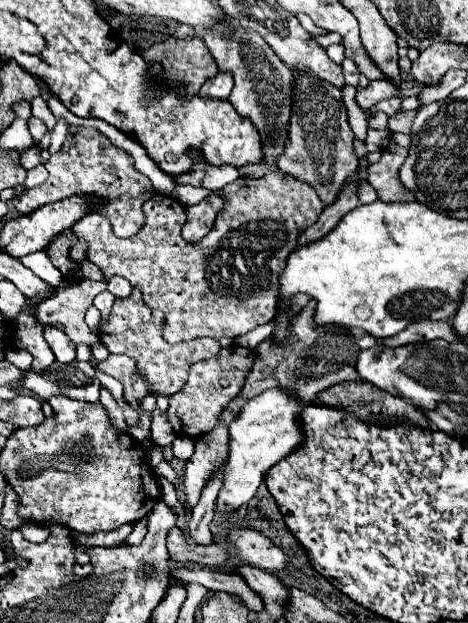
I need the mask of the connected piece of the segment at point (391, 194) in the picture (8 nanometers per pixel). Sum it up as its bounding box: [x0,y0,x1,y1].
[369,134,415,202]

